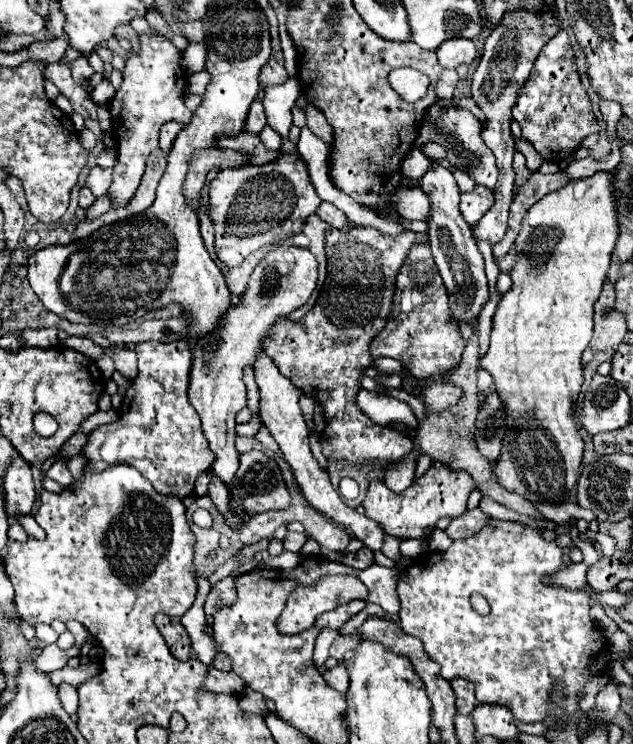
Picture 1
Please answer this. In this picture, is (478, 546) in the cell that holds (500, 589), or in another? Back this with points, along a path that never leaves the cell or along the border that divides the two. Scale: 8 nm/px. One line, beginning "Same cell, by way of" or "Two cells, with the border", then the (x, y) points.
Same cell, by way of (493, 569)

